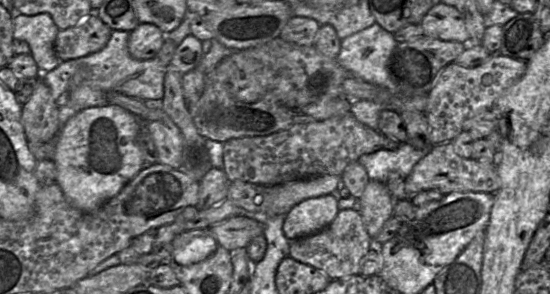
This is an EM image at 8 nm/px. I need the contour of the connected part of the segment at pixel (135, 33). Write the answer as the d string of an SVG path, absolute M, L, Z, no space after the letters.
M140 24L130 32L128 50L137 60L153 59L165 43L164 33L155 25Z

